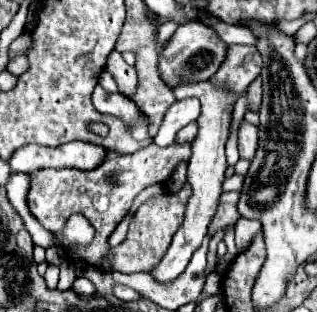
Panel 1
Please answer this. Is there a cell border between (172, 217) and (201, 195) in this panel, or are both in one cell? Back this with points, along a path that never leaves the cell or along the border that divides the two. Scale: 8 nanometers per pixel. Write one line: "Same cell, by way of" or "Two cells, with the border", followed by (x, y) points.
Two cells, with the border (151, 273), (162, 261), (165, 251), (168, 251), (169, 245), (172, 243), (174, 234), (182, 226), (185, 205), (191, 196), (191, 186), (188, 181)

